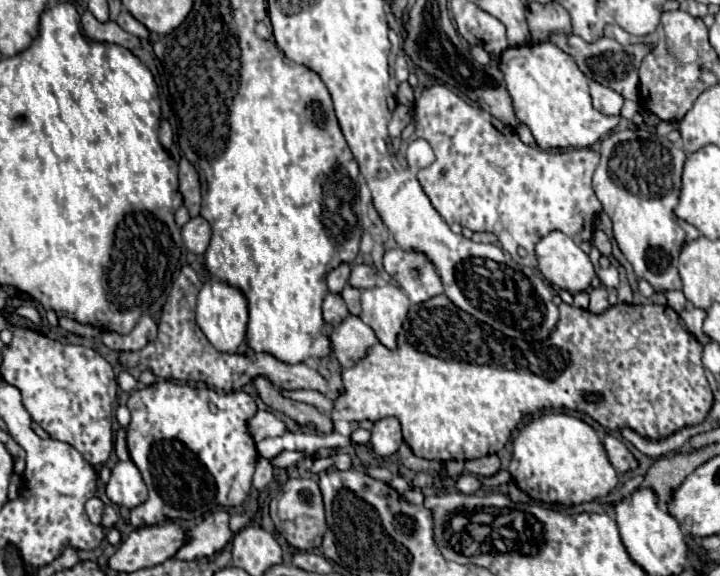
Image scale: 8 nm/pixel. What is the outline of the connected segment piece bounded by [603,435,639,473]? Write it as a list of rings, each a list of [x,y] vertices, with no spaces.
[[[605,437],[603,439],[603,447],[605,447],[605,451],[607,451],[607,455],[609,455],[609,461],[613,463],[613,467],[617,469],[617,471],[621,471],[621,473],[629,473],[629,471],[633,471],[633,469],[637,469],[637,459],[633,457],[633,453],[619,441],[619,439],[615,439],[615,437]]]

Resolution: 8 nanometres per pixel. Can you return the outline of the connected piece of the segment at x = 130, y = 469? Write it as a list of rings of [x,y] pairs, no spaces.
[[[119,461],[111,469],[111,479],[105,487],[105,493],[111,503],[125,505],[129,509],[137,507],[147,499],[147,487],[133,461]]]

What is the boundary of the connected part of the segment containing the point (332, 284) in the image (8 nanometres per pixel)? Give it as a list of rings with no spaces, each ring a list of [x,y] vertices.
[[[341,263],[337,269],[333,269],[327,275],[327,285],[331,293],[341,293],[341,289],[347,285],[349,281],[349,273],[351,273],[351,265],[349,263]]]

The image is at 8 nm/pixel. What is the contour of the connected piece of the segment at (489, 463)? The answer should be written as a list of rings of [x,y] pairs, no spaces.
[[[485,455],[479,459],[465,461],[465,471],[479,475],[479,477],[491,477],[499,471],[499,457],[497,455]]]

